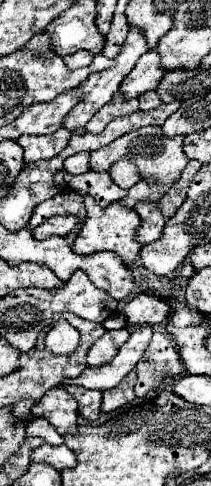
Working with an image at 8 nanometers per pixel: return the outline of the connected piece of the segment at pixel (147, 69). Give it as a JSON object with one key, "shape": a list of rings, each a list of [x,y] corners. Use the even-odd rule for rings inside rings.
{"shape":[[[145,52],[135,68],[125,76],[125,80],[119,86],[119,94],[123,100],[133,100],[141,96],[143,92],[155,90],[159,80],[163,76],[163,68],[159,68],[159,54],[157,52]]]}

